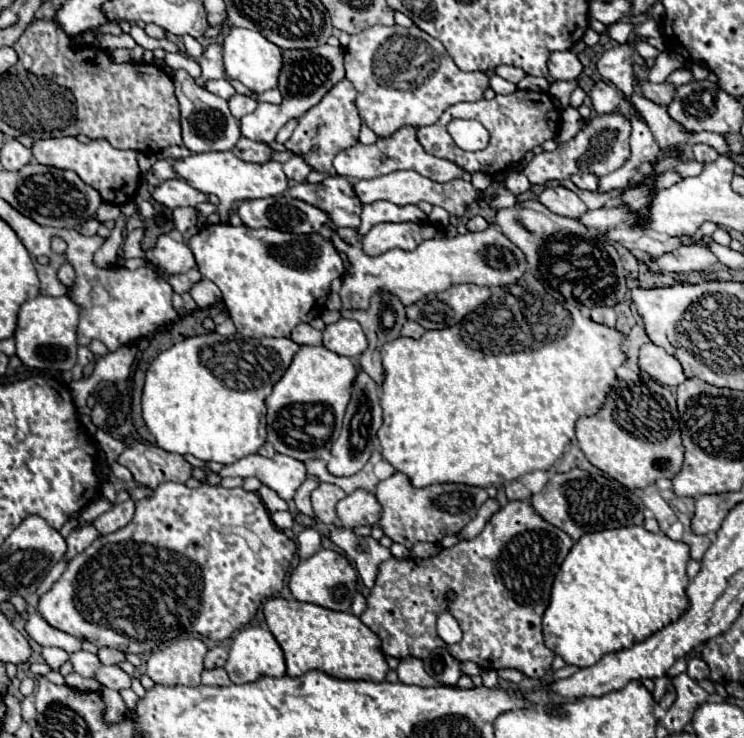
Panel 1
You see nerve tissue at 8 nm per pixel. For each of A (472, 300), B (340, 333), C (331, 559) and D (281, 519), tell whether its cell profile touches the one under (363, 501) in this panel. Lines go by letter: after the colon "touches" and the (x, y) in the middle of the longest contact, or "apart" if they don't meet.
A: apart
B: apart
C: apart
D: apart

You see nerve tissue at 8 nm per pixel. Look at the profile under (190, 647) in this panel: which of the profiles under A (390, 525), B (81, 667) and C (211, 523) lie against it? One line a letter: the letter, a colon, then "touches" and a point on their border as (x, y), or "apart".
A: apart
B: apart
C: touches (168, 643)

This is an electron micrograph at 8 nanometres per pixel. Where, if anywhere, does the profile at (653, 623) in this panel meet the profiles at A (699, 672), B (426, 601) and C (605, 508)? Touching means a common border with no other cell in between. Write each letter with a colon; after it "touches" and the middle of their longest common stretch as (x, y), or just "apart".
A: apart
B: touches (549, 602)
C: touches (607, 529)

